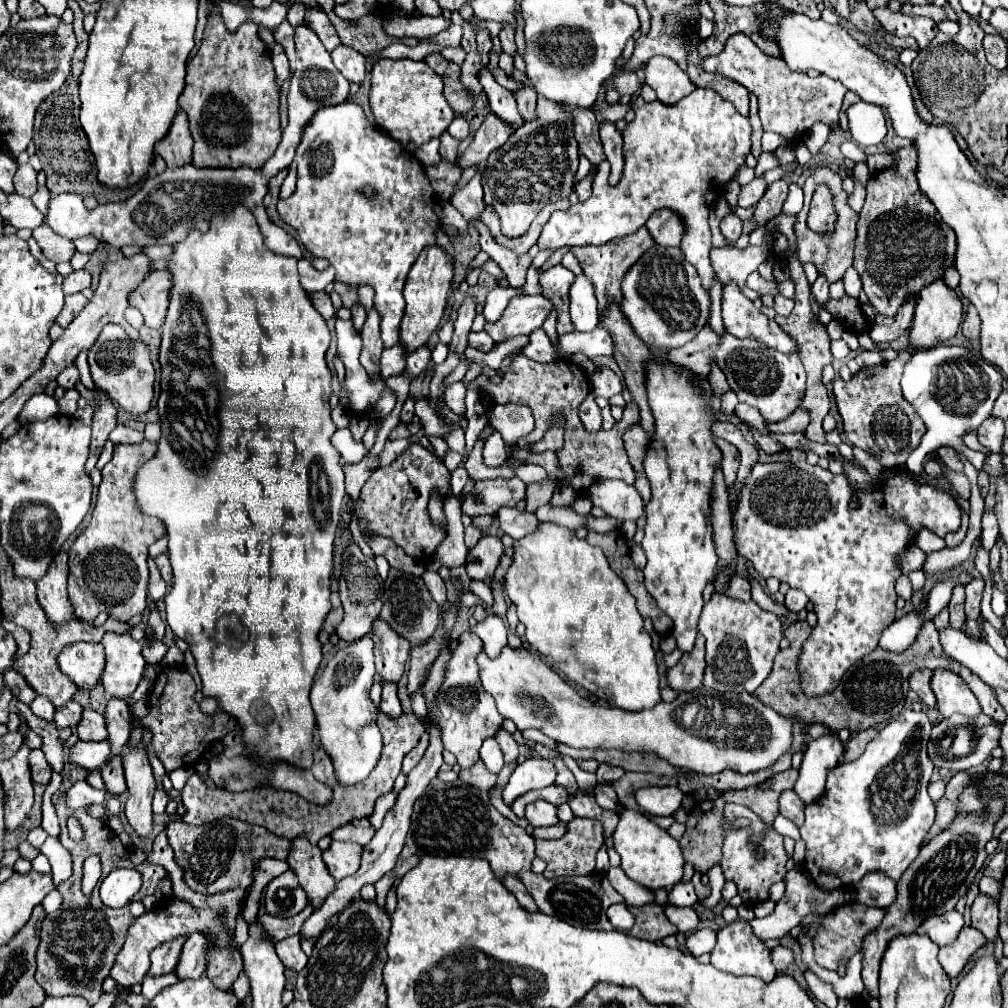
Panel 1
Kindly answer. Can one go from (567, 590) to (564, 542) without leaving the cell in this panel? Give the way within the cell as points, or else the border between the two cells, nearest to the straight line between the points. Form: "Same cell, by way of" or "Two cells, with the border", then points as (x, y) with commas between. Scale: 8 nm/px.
Same cell, by way of (564, 566)

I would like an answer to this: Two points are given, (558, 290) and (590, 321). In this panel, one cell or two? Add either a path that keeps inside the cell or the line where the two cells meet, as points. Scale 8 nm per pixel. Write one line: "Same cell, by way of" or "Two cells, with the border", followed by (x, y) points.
Two cells, with the border (574, 329), (574, 324), (572, 323), (569, 311), (569, 292), (571, 286), (575, 283), (576, 277)

